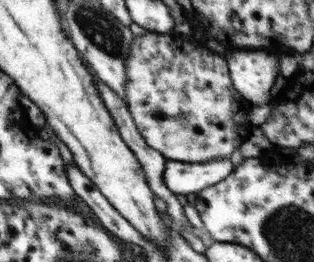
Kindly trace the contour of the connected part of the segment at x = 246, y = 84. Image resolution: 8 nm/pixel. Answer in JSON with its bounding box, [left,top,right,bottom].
[227,49,280,105]

